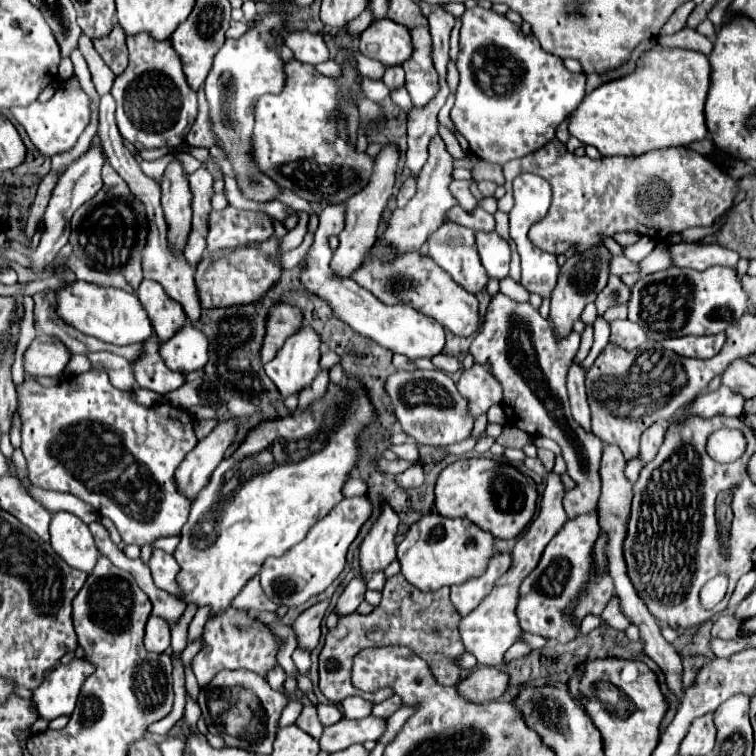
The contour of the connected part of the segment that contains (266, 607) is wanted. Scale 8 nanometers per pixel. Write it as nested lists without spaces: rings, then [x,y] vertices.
[[[253,577],[247,581],[247,587],[243,587],[237,595],[237,599],[233,601],[235,609],[245,609],[251,613],[261,613],[261,611],[275,611],[277,605],[273,601],[269,601],[263,595],[263,589],[259,585],[259,579]]]

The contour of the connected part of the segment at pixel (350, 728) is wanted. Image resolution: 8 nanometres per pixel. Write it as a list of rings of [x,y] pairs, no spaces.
[[[369,715],[367,719],[341,719],[339,723],[325,727],[319,745],[327,753],[341,751],[353,743],[365,743],[365,741],[377,741],[385,731],[387,721]]]

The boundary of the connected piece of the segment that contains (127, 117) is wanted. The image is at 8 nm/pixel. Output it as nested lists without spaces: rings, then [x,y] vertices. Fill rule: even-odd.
[[[141,31],[141,35],[127,35],[129,65],[123,75],[115,77],[111,95],[117,103],[117,127],[129,143],[137,149],[177,147],[197,115],[197,93],[191,91],[179,55],[175,55],[171,41],[157,41]]]

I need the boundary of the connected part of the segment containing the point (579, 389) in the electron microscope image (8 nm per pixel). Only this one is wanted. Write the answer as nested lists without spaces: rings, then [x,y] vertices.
[[[571,363],[569,373],[567,373],[567,391],[569,391],[569,401],[571,401],[571,413],[573,413],[575,421],[585,431],[591,431],[591,415],[589,415],[589,405],[587,405],[583,381],[585,381],[583,365]]]

